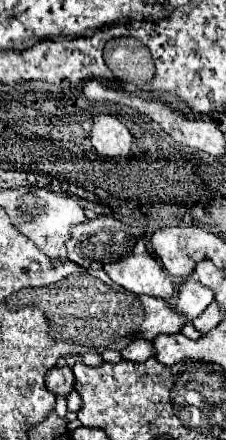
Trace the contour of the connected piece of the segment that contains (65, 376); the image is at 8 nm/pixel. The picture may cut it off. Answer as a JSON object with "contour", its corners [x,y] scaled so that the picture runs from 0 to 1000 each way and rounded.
{"contour":[[[239,836],[230,845],[212,845],[204,882],[239,900],[283,900],[292,905],[310,891],[327,891],[327,873],[336,873],[336,859],[327,859],[310,836]]]}

